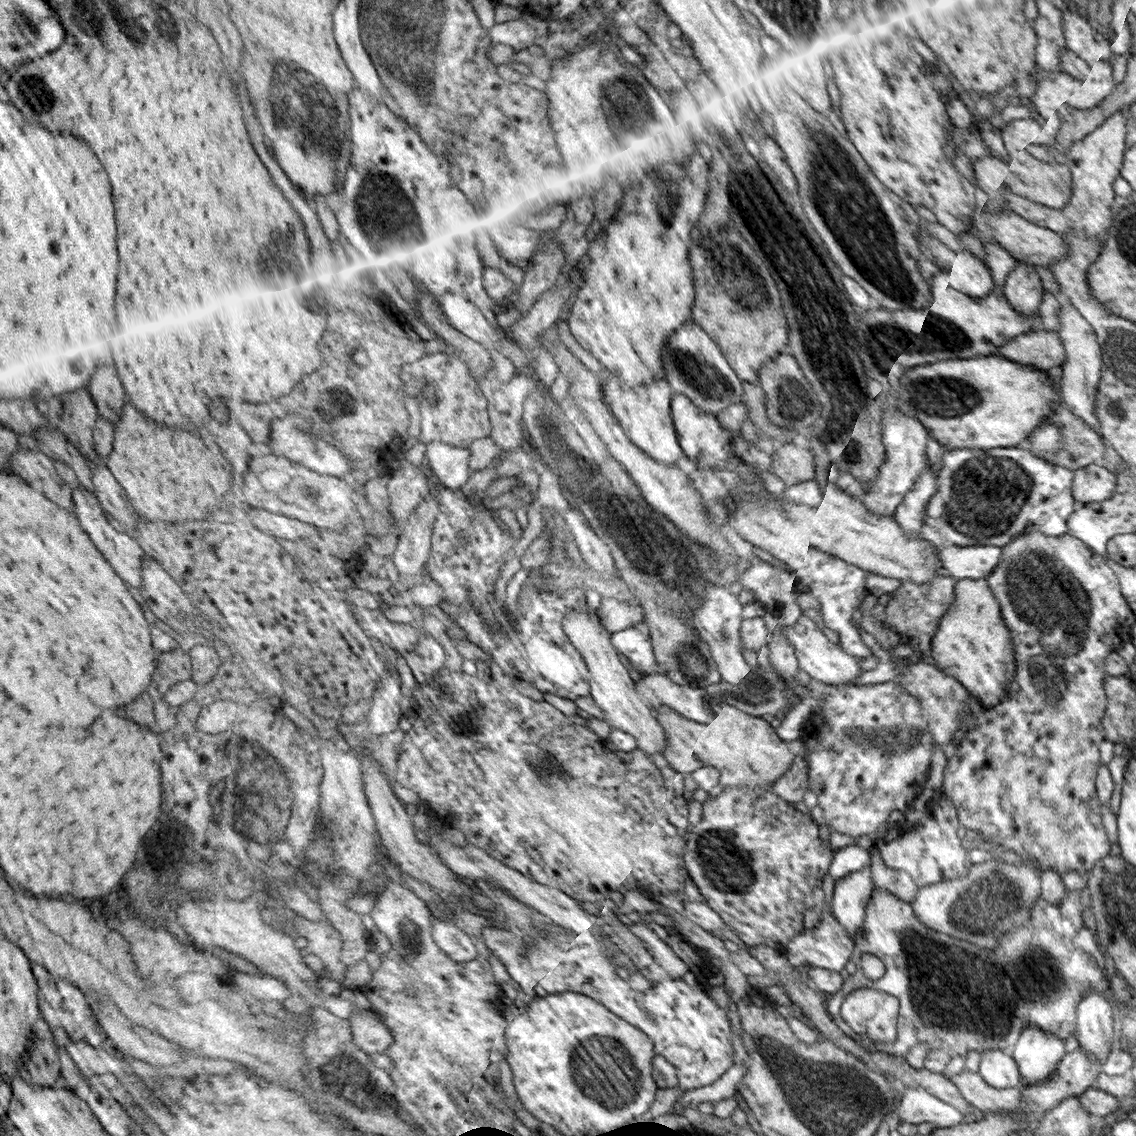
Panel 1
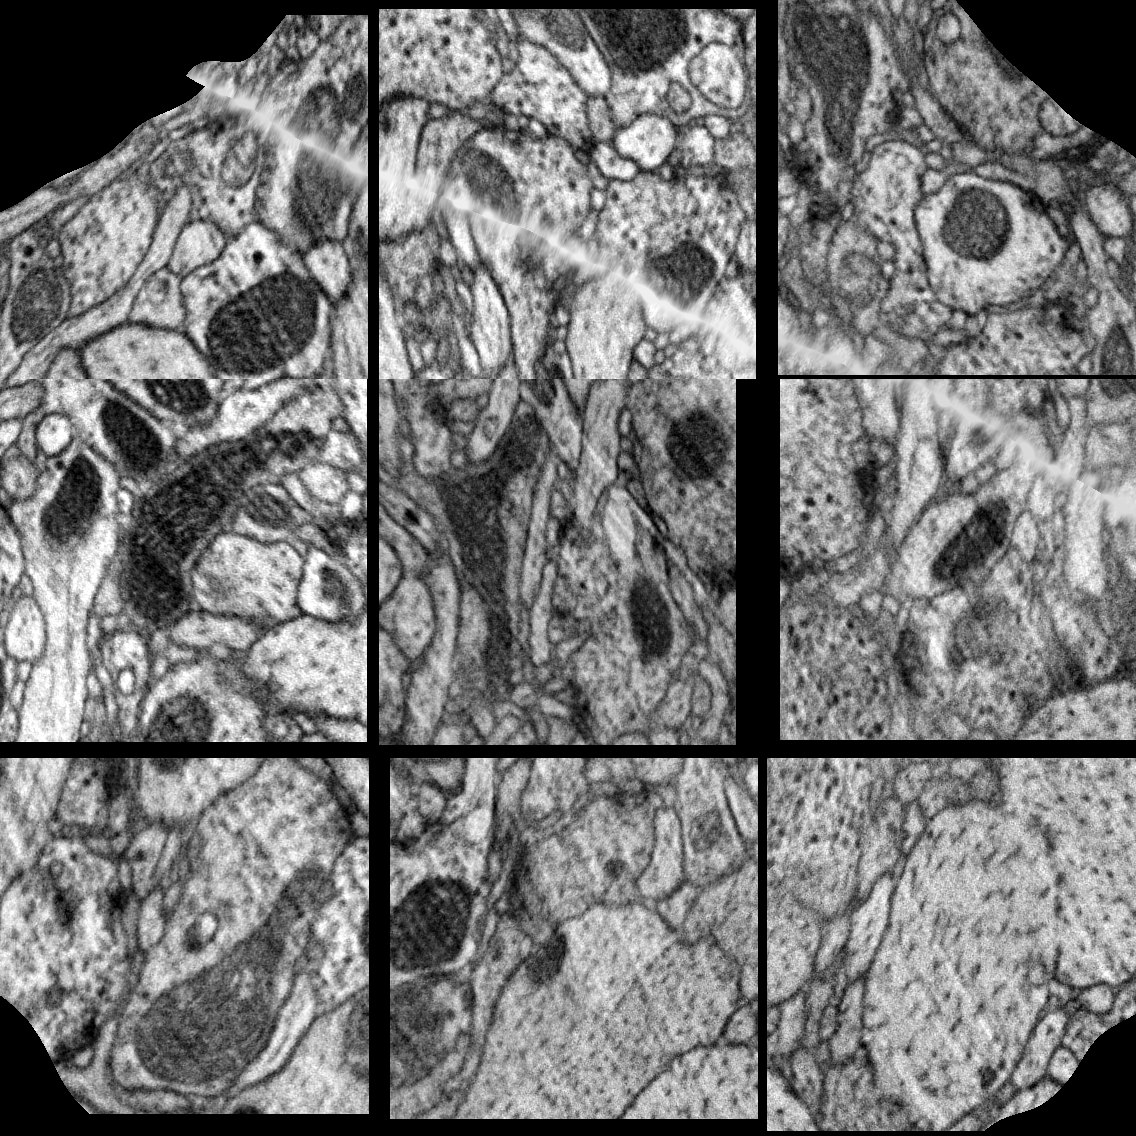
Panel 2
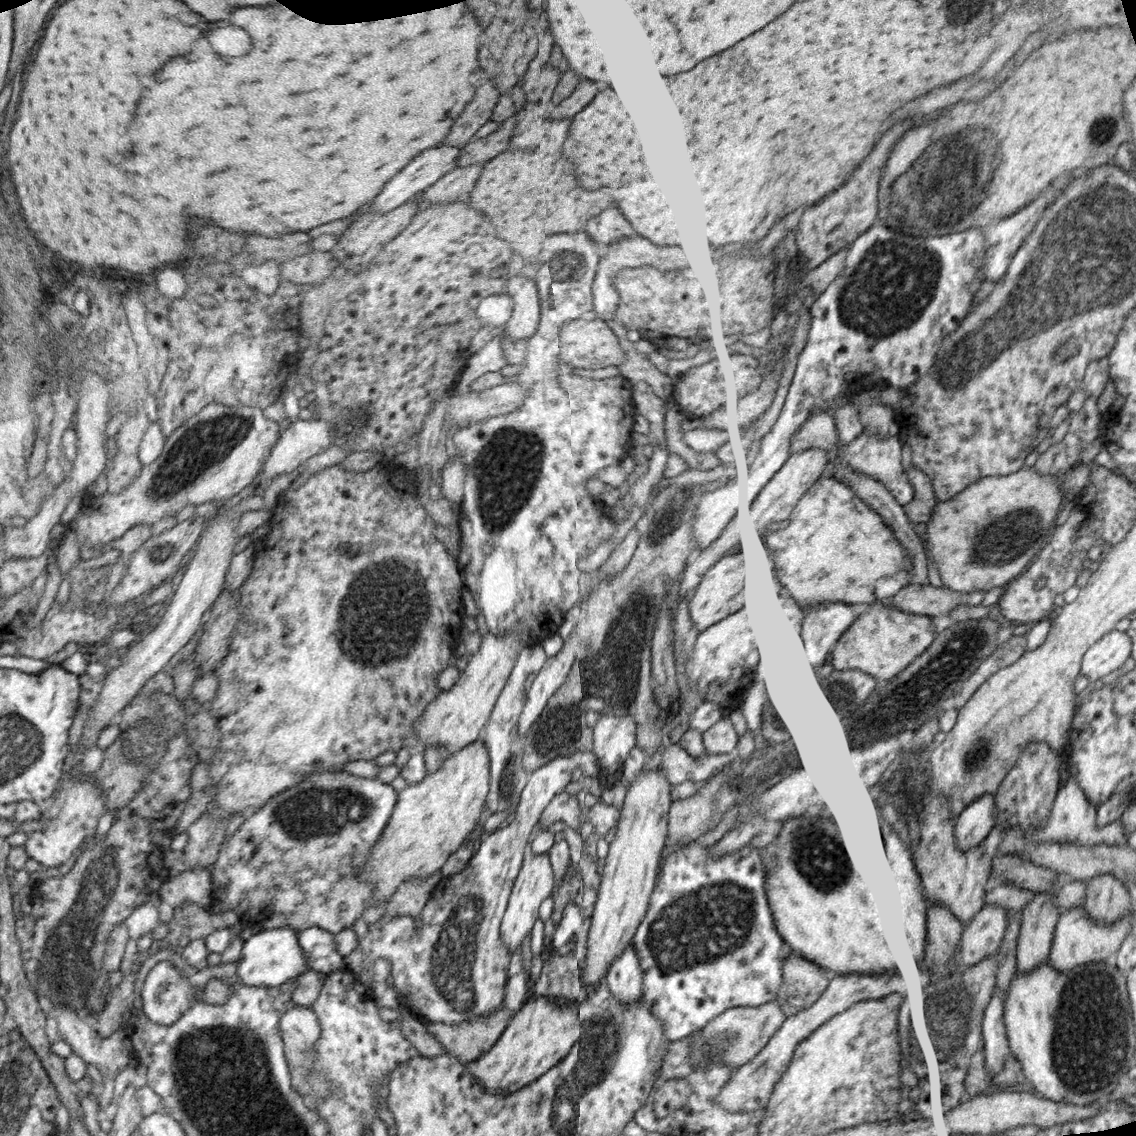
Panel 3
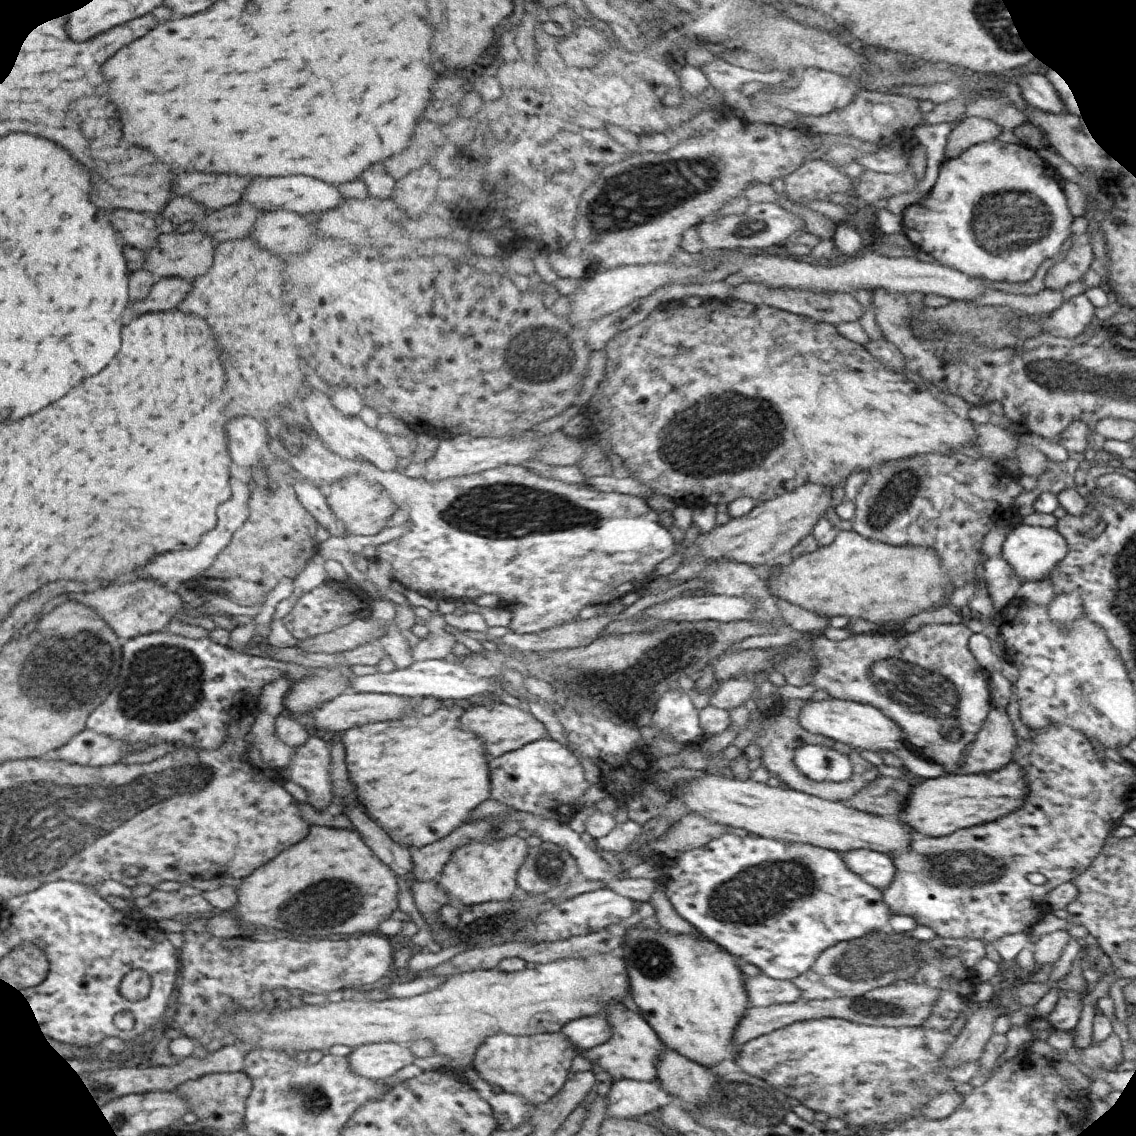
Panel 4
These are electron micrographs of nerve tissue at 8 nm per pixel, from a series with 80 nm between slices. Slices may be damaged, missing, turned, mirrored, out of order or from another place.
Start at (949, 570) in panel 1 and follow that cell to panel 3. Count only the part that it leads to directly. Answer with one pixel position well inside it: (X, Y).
(623, 979)

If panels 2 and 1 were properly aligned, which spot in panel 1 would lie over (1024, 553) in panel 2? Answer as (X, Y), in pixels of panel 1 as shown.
(281, 883)

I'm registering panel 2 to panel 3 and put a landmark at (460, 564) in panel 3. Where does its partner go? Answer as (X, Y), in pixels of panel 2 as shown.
(651, 516)

